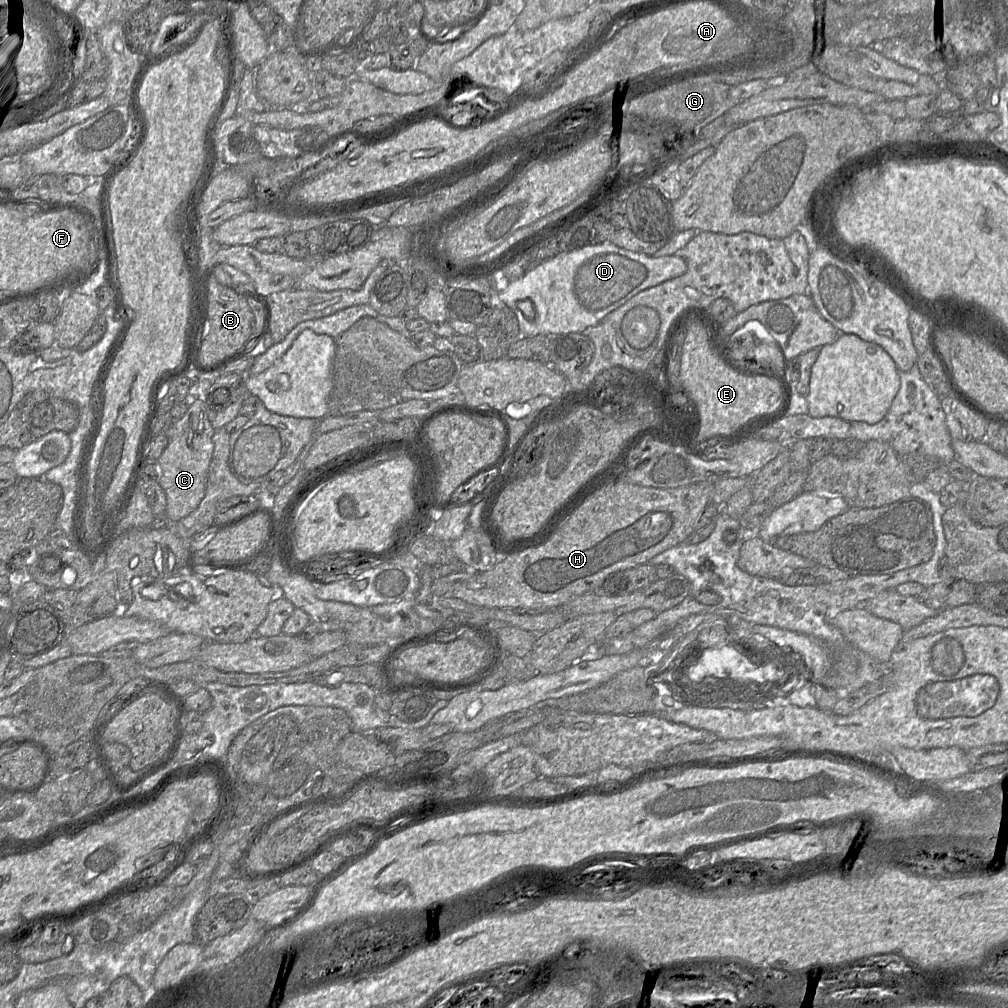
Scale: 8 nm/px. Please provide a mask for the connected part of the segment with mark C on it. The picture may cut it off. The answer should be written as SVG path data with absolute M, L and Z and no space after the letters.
M196 399L185 415L175 420L165 433L168 445L157 463L160 470L159 484L166 494L166 513L172 523L177 523L196 510L205 496L209 466L214 452L214 431L208 418L207 403L204 399Z

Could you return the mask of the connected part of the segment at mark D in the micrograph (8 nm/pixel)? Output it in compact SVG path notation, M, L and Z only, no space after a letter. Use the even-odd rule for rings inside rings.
M611 242L593 243L559 253L555 257L538 264L521 278L510 281L498 295L501 302L514 311L518 319L519 329L524 335L576 333L597 325L607 314L642 290L678 277L684 274L686 270L685 260L676 255L652 257L618 247ZM526 299L529 299L535 306L533 320L526 318L518 307L518 302Z

